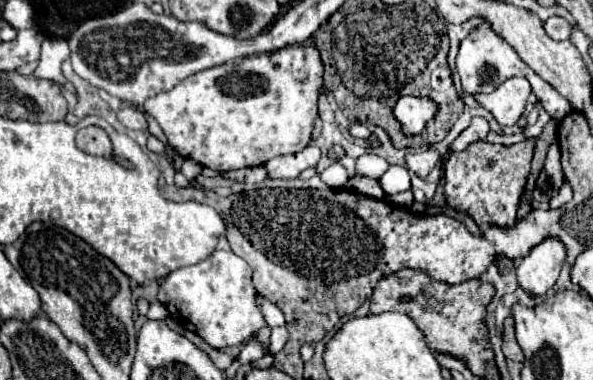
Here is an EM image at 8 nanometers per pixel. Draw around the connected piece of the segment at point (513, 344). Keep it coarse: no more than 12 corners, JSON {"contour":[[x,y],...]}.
{"contour":[[514,319],[504,323],[504,355],[512,361],[524,361],[516,341]]}

